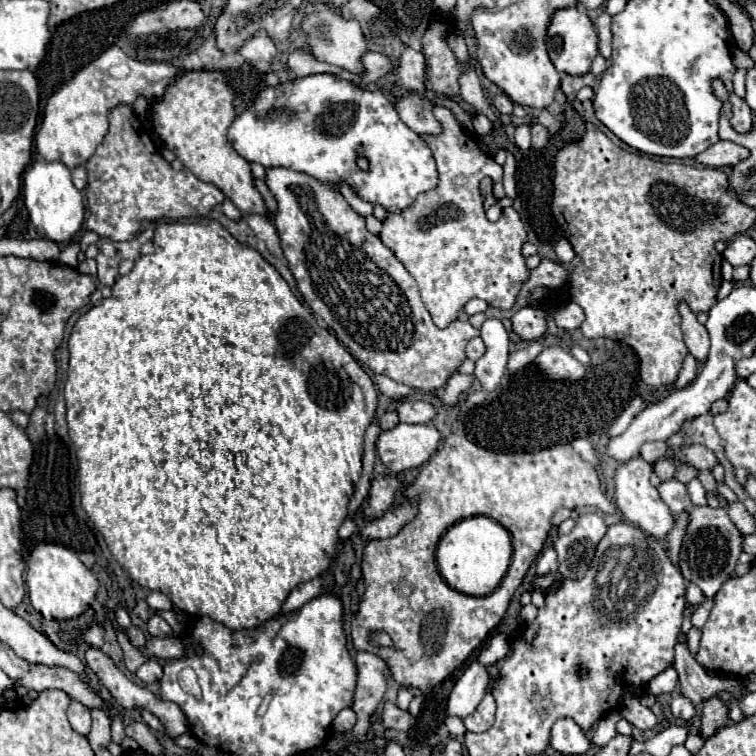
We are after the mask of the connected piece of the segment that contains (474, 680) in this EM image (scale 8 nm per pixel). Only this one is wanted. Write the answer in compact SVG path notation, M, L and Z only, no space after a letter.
M473 662L465 670L465 674L455 682L449 694L447 716L457 716L465 720L469 714L473 714L485 696L487 684L489 684L487 668L483 668L479 662Z

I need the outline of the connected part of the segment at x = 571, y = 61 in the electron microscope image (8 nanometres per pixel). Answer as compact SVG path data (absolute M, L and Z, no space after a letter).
M577 6L569 8L557 8L551 16L547 36L545 36L545 46L549 52L549 58L557 72L567 72L573 76L581 76L591 68L591 62L597 54L597 32L593 28L593 22L585 14L585 10Z

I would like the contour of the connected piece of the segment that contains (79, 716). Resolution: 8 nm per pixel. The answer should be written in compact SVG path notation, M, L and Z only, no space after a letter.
M71 704L67 714L69 714L69 724L71 724L71 728L75 732L79 732L83 736L89 734L89 730L91 730L91 714L89 714L87 708L83 708L81 704Z

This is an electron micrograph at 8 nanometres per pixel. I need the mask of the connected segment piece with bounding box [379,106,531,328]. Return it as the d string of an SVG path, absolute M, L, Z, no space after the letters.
M435 106L433 114L441 124L441 132L437 136L423 134L421 138L437 162L437 188L419 194L415 202L401 212L387 212L379 238L415 278L421 300L435 326L447 328L457 320L461 308L471 298L481 298L501 310L513 308L531 270L521 254L527 242L527 228L519 212L505 208L501 220L489 222L485 218L479 182L491 178L495 196L503 196L503 168L481 152L477 138L459 124L451 110Z

